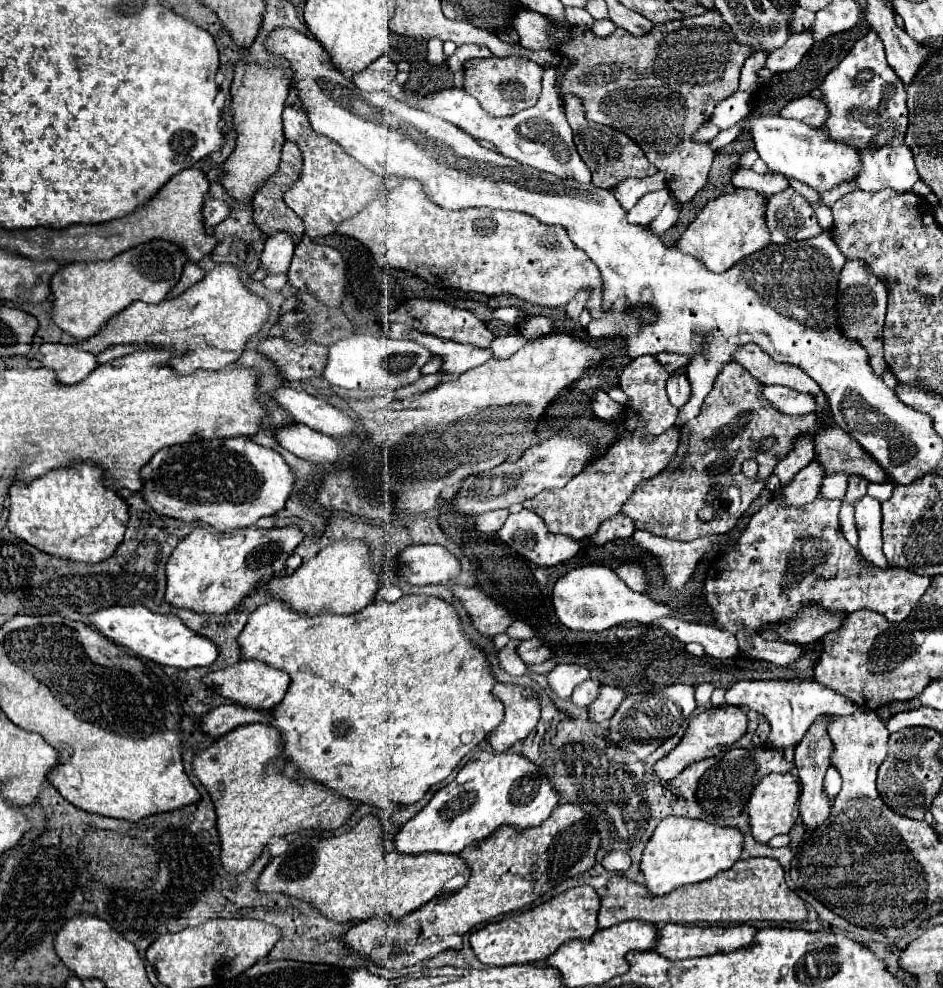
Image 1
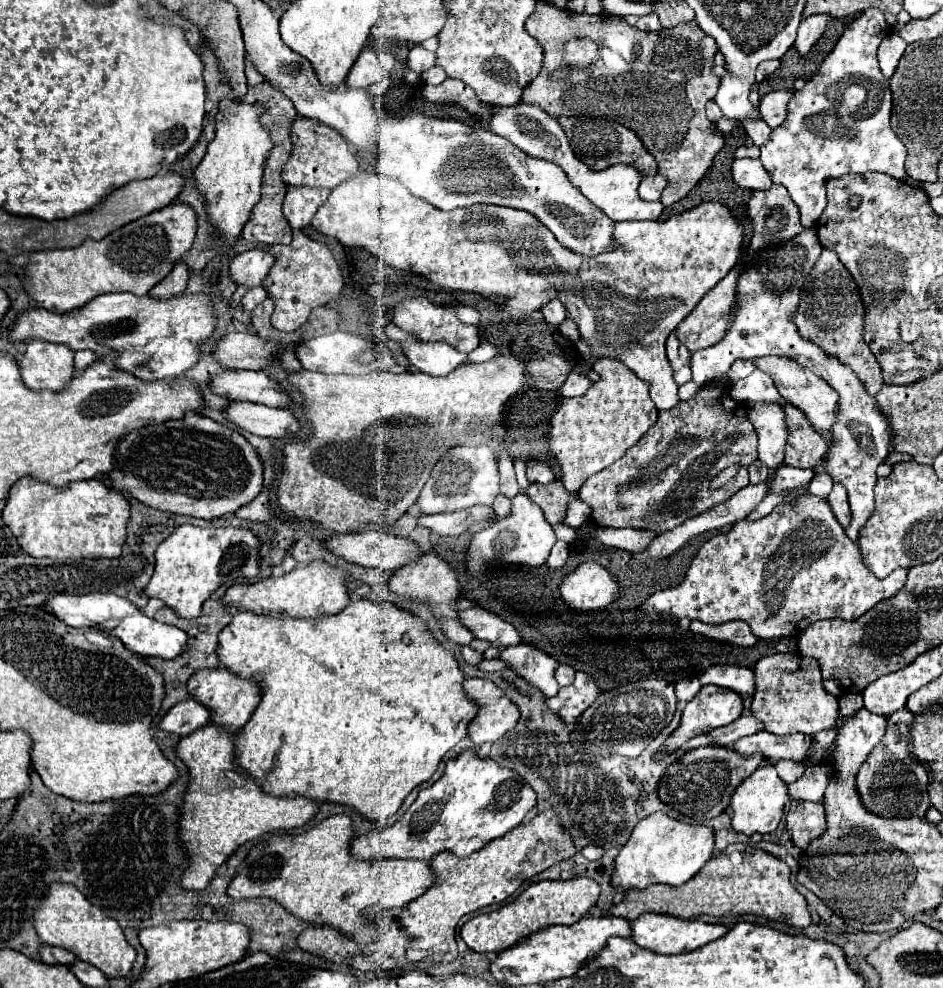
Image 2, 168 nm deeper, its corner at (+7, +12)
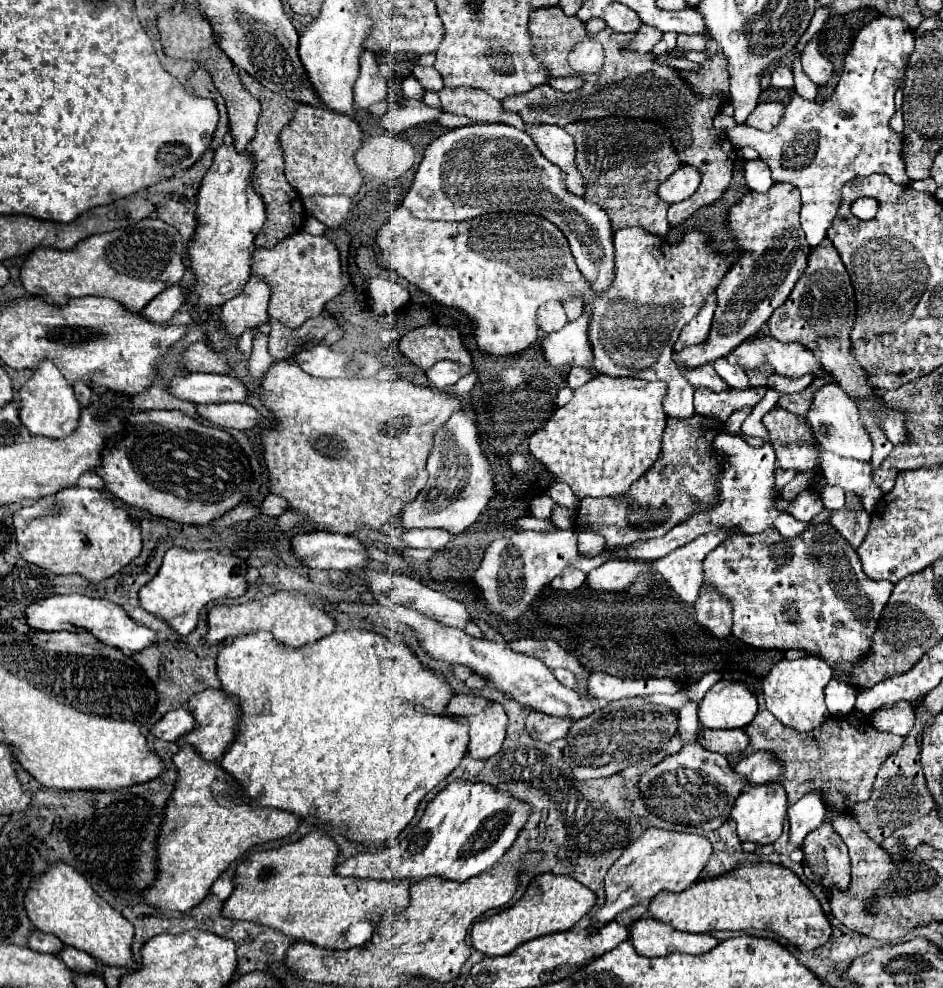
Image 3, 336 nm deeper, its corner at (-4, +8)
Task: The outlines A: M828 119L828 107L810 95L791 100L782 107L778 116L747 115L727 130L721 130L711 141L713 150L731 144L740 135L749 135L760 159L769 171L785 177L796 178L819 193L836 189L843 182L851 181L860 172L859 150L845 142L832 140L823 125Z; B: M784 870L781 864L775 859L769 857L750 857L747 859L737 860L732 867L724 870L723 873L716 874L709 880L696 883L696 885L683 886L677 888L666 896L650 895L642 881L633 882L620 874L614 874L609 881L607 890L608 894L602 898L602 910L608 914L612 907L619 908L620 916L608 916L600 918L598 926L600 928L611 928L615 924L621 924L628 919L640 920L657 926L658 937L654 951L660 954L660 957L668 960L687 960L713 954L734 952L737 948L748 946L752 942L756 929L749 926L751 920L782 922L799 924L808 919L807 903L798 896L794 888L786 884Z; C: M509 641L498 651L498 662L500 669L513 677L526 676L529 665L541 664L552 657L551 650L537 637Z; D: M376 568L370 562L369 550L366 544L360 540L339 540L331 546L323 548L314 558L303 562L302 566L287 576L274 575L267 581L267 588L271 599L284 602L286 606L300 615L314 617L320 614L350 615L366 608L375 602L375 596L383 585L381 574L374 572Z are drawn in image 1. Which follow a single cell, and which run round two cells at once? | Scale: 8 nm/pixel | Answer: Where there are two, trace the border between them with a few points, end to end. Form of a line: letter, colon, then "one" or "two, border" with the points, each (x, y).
A: two, border (778, 115), (784, 118), (799, 119), (807, 125), (821, 128)
B: two, border (747, 923), (686, 924), (666, 922), (657, 927)
C: two, border (518, 641), (515, 645), (515, 654), (528, 668)
D: one

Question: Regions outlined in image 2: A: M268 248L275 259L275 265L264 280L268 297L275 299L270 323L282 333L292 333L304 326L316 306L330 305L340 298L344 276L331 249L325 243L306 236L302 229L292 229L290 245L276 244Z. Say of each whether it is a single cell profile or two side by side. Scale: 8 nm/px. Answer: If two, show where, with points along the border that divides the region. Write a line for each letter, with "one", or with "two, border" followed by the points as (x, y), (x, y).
A: one

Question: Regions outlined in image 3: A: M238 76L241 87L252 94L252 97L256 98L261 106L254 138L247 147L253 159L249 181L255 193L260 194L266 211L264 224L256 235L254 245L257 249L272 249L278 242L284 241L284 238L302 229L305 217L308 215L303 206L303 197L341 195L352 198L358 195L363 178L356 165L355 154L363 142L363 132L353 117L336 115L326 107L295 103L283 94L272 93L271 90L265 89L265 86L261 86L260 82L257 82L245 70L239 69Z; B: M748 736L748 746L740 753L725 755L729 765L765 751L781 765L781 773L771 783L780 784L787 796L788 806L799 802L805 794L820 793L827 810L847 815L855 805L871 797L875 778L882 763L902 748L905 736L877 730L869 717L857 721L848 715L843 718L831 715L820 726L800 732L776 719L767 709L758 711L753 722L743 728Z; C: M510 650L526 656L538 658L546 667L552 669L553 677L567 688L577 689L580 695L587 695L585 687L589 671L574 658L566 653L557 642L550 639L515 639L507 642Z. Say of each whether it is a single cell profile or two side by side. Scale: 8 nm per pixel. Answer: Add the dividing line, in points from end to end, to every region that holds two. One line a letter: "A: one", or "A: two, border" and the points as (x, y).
A: two, border (295, 103), (291, 117), (278, 134), (278, 144), (282, 151), (285, 179), (302, 197)
B: one
C: two, border (552, 669), (556, 667), (569, 669), (576, 678), (577, 688)

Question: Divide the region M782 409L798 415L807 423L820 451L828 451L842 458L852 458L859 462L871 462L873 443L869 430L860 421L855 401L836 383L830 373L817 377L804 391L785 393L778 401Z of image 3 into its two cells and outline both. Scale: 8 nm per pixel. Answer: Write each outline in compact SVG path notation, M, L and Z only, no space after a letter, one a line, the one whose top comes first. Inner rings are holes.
M827 373L824 377L817 377L813 380L804 391L785 393L785 396L780 398L777 405L791 414L798 415L799 418L803 419L803 422L807 423L807 414L812 409L815 392L832 383L836 383L836 379L830 373Z
M837 383L827 384L815 392L812 409L807 414L807 424L820 451L870 463L873 443L869 430L860 421L859 413L855 401Z

